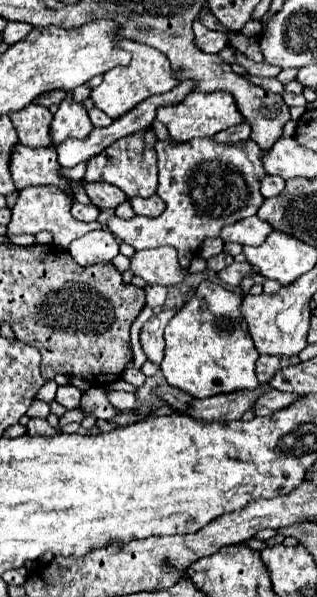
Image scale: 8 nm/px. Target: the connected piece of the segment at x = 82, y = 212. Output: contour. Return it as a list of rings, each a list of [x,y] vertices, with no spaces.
[[[73,202],[73,208],[71,208],[71,214],[73,218],[81,220],[81,222],[93,222],[97,220],[99,216],[99,208],[97,206],[85,206],[85,204],[79,204],[79,202]]]

